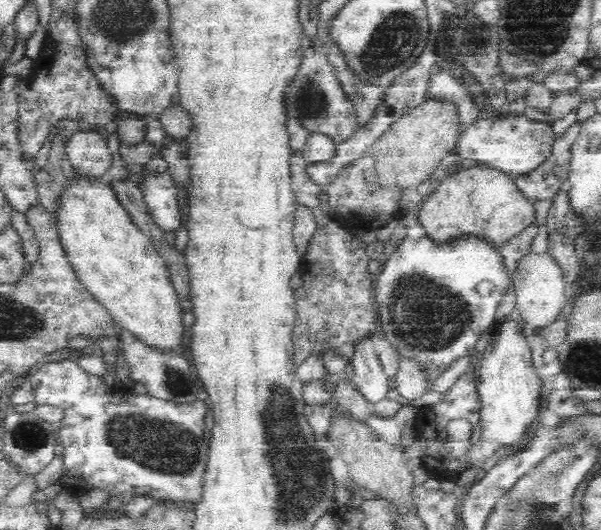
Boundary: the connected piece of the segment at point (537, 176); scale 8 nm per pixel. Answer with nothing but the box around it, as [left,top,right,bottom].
[513,123,580,202]

